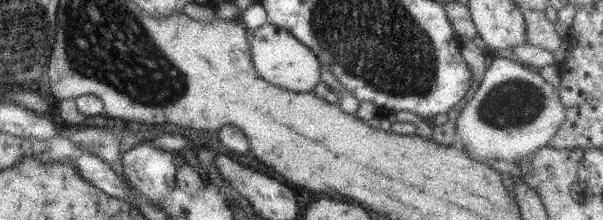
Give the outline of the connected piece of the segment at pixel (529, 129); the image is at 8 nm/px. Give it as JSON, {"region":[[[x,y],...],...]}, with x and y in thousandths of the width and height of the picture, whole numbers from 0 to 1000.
{"region":[[[814,245],[806,286],[801,355],[779,464],[766,491],[761,527],[750,545],[756,573],[760,664],[798,745],[809,727],[866,727],[869,714],[907,668],[915,618],[935,550],[935,491],[925,445],[925,405],[902,368],[882,309],[861,291],[839,245]]]}

